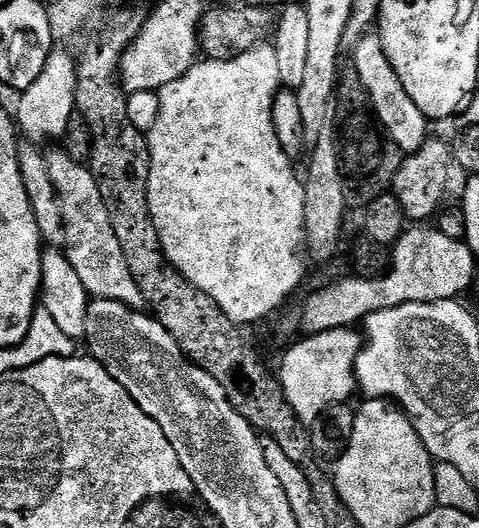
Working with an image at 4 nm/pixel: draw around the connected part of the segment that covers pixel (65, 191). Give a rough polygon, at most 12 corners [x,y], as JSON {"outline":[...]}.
{"outline":[[46,164],[68,254],[94,299],[135,309],[142,290],[89,166]]}

